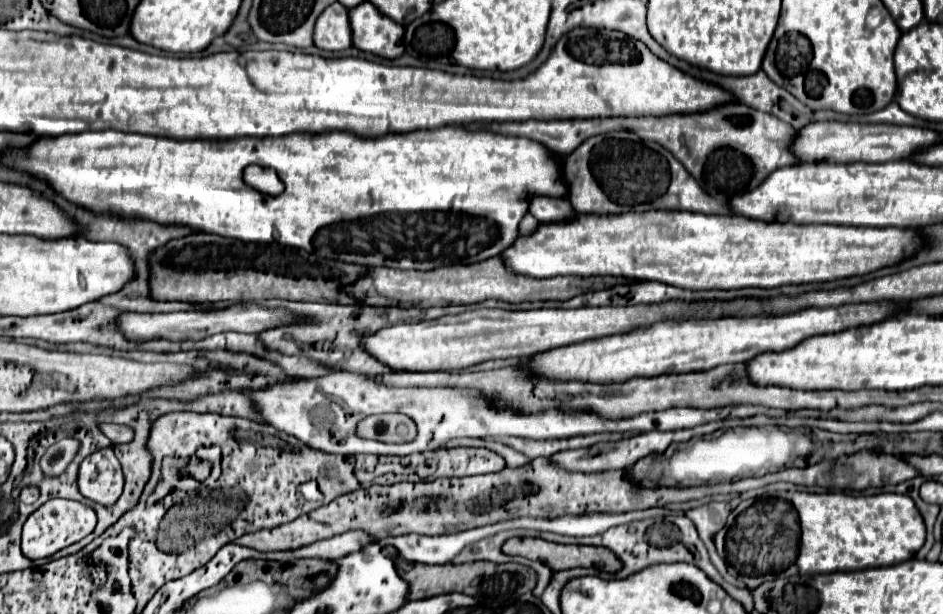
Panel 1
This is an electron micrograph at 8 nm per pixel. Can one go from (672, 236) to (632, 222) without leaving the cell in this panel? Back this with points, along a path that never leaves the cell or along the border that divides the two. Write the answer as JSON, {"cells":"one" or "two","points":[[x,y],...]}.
{"cells":"one","points":[[657,220]]}

